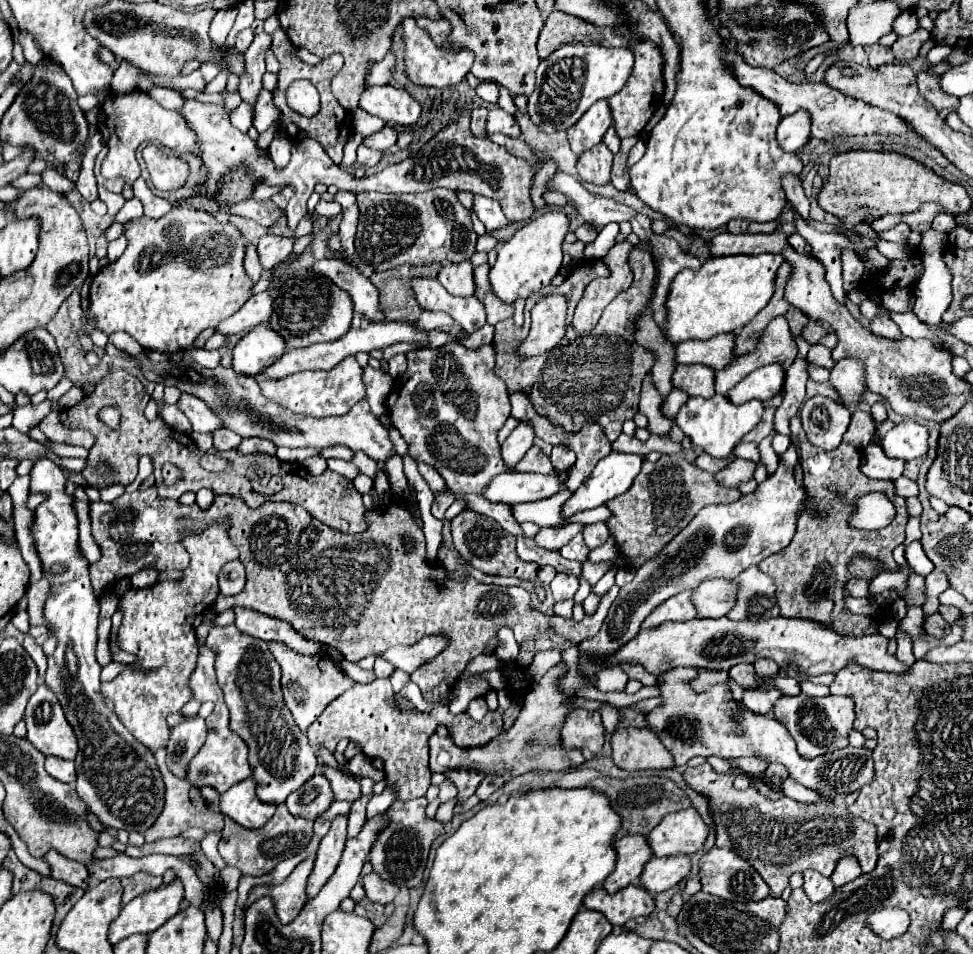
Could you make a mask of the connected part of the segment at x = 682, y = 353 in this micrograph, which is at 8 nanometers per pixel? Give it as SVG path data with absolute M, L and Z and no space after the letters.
M736 333L718 335L716 339L708 339L704 343L700 343L700 341L678 343L676 361L684 363L684 365L704 363L718 371L736 359L736 355L732 355L732 339L736 339Z

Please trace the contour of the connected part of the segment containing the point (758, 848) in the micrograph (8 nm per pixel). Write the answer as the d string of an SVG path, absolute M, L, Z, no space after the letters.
M708 763L700 767L688 767L684 771L686 783L708 795L712 801L714 821L716 821L716 845L736 851L746 859L768 883L772 897L780 897L788 887L788 879L796 871L816 869L830 877L836 861L844 853L858 857L862 873L870 873L876 867L876 827L852 817L842 799L832 803L798 803L794 799L782 797L778 801L762 797L754 787L738 791L732 785L730 775L716 773Z

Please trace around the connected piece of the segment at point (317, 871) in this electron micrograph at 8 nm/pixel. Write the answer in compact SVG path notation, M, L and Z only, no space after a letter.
M336 815L330 831L326 833L326 837L322 837L316 853L314 871L308 879L308 889L306 889L308 899L312 899L320 891L320 887L330 879L330 875L336 871L336 865L340 861L340 855L346 843L346 825L348 825L348 817Z

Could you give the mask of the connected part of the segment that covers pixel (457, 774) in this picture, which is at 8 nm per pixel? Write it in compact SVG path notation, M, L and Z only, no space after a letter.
M454 769L446 773L448 779L458 787L458 797L456 797L456 807L466 801L470 795L474 795L478 783L484 779L482 773L478 771L470 771L470 769Z

